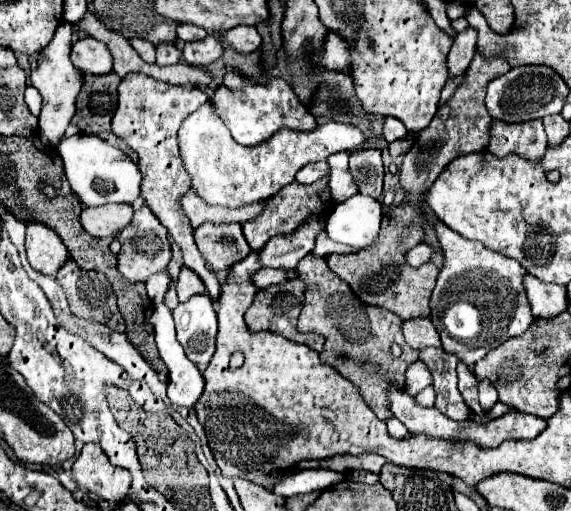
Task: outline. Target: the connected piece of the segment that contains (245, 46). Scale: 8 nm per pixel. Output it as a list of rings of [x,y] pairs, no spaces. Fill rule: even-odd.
[[[237,26],[225,34],[225,44],[239,54],[251,54],[261,48],[261,36],[253,26]]]

